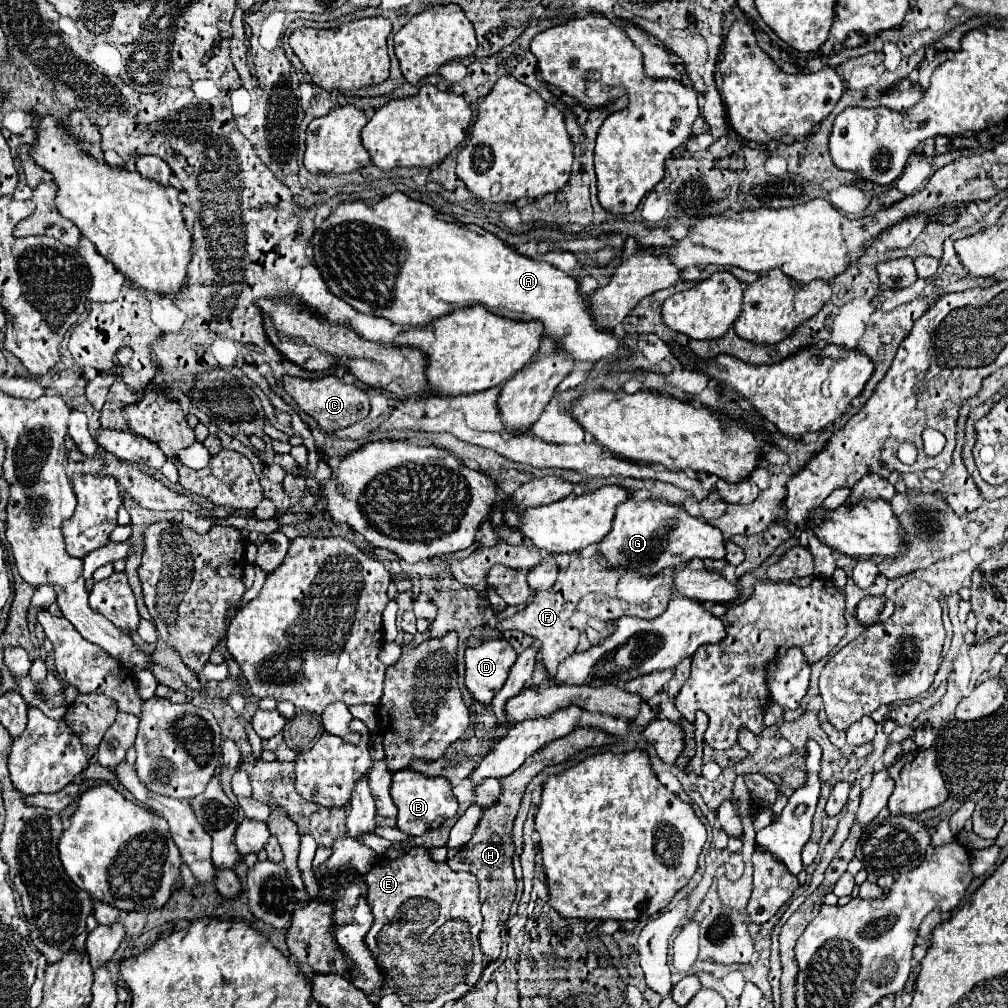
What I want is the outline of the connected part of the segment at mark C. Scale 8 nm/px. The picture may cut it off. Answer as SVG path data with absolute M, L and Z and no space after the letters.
M334 374L322 376L322 378L296 378L296 376L284 376L282 378L284 390L294 398L294 402L300 406L300 410L304 410L306 414L310 414L320 428L326 434L334 434L340 428L348 428L360 420L364 420L370 412L370 398L368 394L356 386L356 384L346 384L344 378L338 378Z

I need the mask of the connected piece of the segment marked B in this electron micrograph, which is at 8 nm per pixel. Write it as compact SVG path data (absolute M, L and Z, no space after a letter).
M408 768L394 772L392 798L398 806L398 828L410 836L422 836L438 818L454 818L458 812L458 800L444 778L428 778Z

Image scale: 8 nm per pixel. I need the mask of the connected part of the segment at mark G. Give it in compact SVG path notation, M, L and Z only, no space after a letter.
M630 500L618 506L612 532L598 544L598 548L612 566L638 570L644 576L654 576L666 568L686 564L692 558L724 558L726 554L724 538L718 528L660 500Z

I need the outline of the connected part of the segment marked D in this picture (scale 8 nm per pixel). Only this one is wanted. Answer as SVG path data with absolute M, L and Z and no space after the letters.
M490 640L482 642L476 648L468 648L466 688L478 702L490 704L494 694L506 682L508 670L516 662L516 658L516 650L506 640Z

